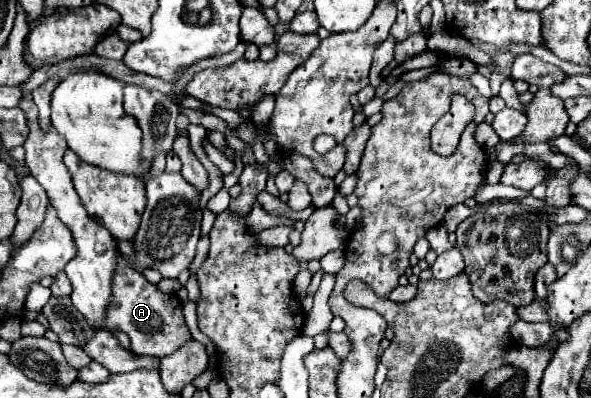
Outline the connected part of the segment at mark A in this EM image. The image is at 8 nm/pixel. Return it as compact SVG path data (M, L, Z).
M120 253L116 257L112 295L106 307L106 319L102 327L106 331L118 329L126 333L130 337L130 351L134 355L166 357L168 353L174 353L174 349L184 345L184 341L192 339L182 315L180 299L176 295L166 295L156 285L148 283L144 275L132 269Z

